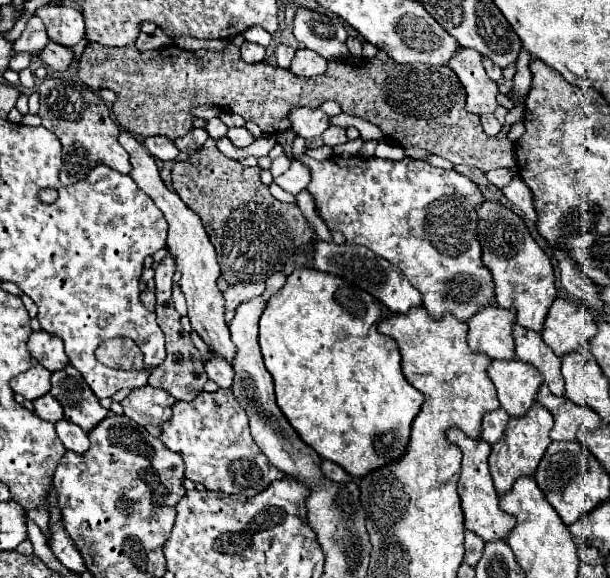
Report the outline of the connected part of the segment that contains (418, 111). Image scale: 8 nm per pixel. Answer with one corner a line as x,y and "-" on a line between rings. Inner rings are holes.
89,43
89,45
85,47
85,51
83,51
83,55
81,55
77,73
79,73
79,79
81,79
85,85
89,85
93,91
99,91
99,89
111,89
111,91
115,91
115,93
117,93
117,101
113,103
113,115
115,115
115,121
117,121
121,127
125,127
125,131
131,131
131,133
135,133
135,135
143,135
143,137
165,135
165,137
169,137
171,141
175,141
177,137
183,137
185,133
189,133
189,131
193,129
193,119
195,119
195,117
193,117
193,109
199,107
199,105
215,105
215,107
227,109
227,111
231,111
231,113
241,115
245,121
253,121
253,123
257,123
265,135
275,135
275,133
287,131
287,129
291,127
291,123
289,123
289,119
287,119
287,113
289,113
291,107
319,107
323,101
335,101
335,103
341,105
343,113
347,113
347,115
357,115
357,117
365,117
367,121
371,121
373,125
377,125
377,127
385,133
385,137
391,139
391,141
397,141
397,143
405,149
405,155
411,157
411,159
423,159
427,153
435,153
435,155
441,155
441,157
449,159
451,163
463,163
463,165
469,165
469,167
477,167
477,169
481,169
481,171
485,171
485,173
491,171
491,169
513,167
513,165
515,165
515,151
513,151
515,147
513,147
513,141
509,141
507,137
487,137
487,135
483,133
483,127
481,127
479,117
473,115
473,113
467,113
467,111
465,111
465,89
463,89
463,85
459,83
457,75
455,75
449,67
433,67
433,65
421,65
421,63
417,63
417,65
401,65
401,63
393,61
385,51
379,51
379,55
377,55
373,61
365,61
359,69
353,67
351,61
329,61
325,73
315,75
315,77
307,77
307,79
305,79
305,77
297,77
297,75
293,75
289,69
271,67
271,65
265,65
265,63
253,63
253,65
249,65
249,63
245,63
245,61
241,59
241,55
239,55
239,47
235,47
233,43
229,43
225,55
219,55
219,53
215,53
215,51
207,51
207,55
205,55
203,59
197,59
191,51
185,51
185,49
177,47
177,45
165,45
165,47
157,49
157,51
145,51
145,53
143,53
143,51
137,51
135,45
125,45
125,47
119,47
119,49
117,49
117,47
105,47
105,45
99,45
99,43

